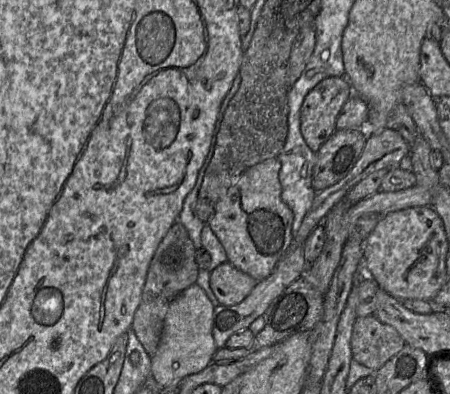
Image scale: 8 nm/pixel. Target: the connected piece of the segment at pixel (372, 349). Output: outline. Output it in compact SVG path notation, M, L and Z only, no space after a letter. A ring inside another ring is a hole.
M368 315L355 319L350 344L352 359L376 372L404 347L405 341L395 328Z

